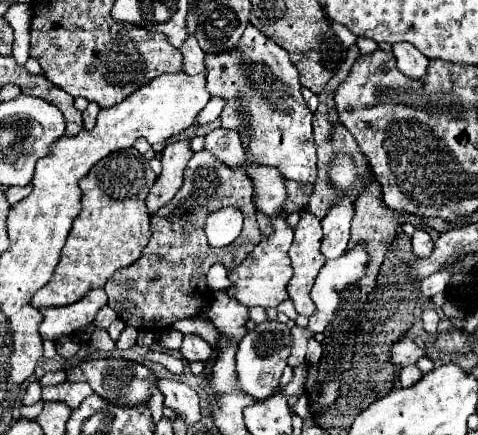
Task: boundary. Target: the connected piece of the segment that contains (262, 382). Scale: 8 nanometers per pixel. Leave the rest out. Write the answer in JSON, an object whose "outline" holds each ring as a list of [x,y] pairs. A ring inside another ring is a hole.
{"outline":[[[272,322],[276,324],[272,330],[274,332],[256,332],[250,330],[242,340],[240,340],[240,346],[238,346],[238,352],[236,352],[236,376],[238,376],[238,386],[240,390],[244,390],[246,394],[250,394],[252,398],[268,398],[274,394],[274,388],[280,386],[280,378],[282,378],[282,372],[284,368],[288,366],[288,356],[290,356],[290,350],[292,350],[292,336],[290,336],[290,330],[280,324],[280,322]],[[262,340],[270,340],[270,342],[282,342],[284,348],[276,350],[276,352],[264,352],[264,346],[262,346]]]}

